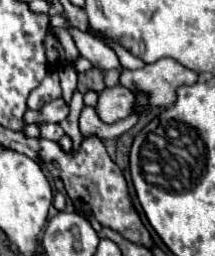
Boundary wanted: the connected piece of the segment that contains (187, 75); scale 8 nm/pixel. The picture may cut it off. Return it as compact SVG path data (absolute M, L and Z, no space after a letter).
M164 57L152 65L144 65L142 69L128 71L124 69L120 75L120 85L130 91L146 91L148 103L152 107L168 107L176 99L176 89L180 85L190 85L198 81L198 73L182 67L176 59Z

